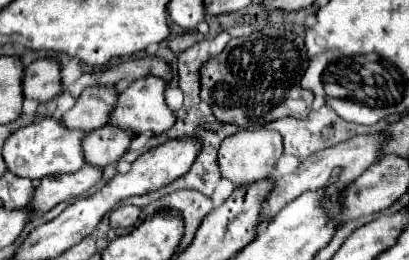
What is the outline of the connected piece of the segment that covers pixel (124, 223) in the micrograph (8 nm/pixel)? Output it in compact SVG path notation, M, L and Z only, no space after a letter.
M122 204L110 212L110 228L130 228L138 220L138 214L140 214L138 206Z

